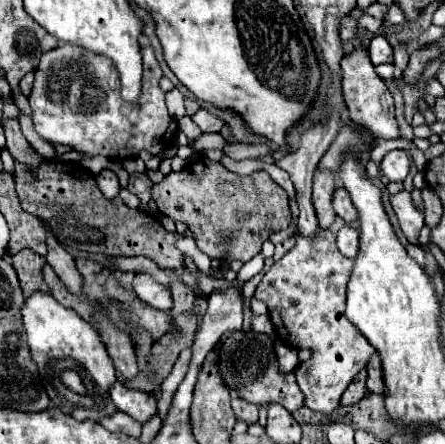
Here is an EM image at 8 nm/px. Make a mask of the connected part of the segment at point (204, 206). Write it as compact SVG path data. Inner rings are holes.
M206 157L194 161L180 173L172 171L166 175L152 187L152 199L162 215L188 225L198 249L210 259L224 259L228 255L246 263L260 253L270 233L286 229L292 219L286 191L266 171L258 171L242 181L240 175L230 173L222 163ZM222 237L230 239L226 249L222 249Z

